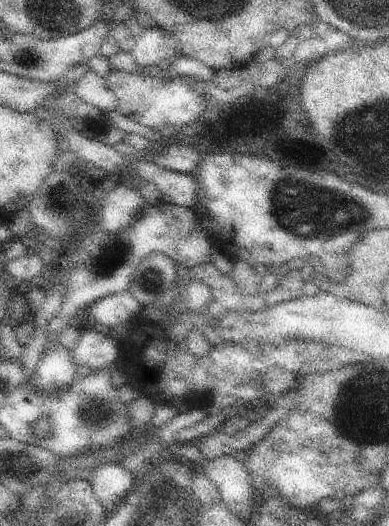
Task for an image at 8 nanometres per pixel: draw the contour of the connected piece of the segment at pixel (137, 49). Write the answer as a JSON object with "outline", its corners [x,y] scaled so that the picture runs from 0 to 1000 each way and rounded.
{"outline":[[[411,51],[368,55],[334,101],[357,127],[393,127],[460,103],[455,72]]]}

